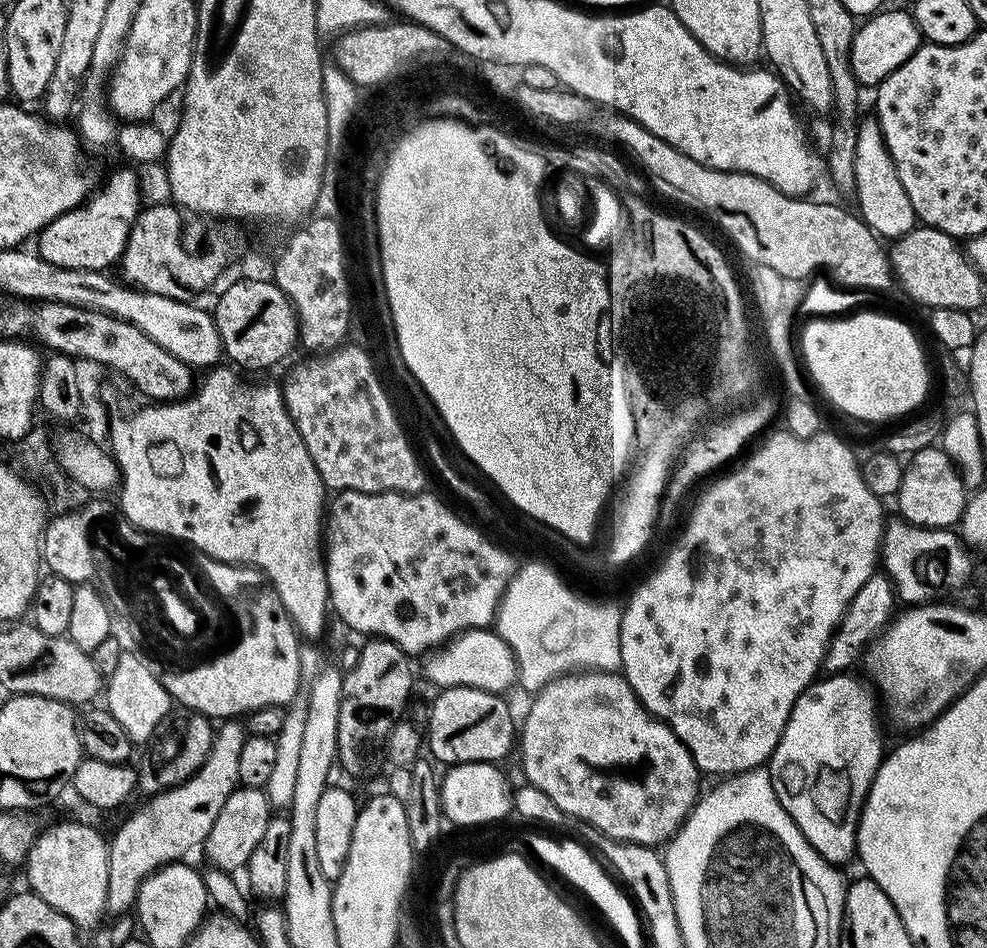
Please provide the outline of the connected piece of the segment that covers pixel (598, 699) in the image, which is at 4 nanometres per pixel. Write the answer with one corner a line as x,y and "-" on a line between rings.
577,670
567,676
559,676
557,680
551,680
545,688
541,688
539,692
535,693
531,700
532,705
529,706
528,713
524,716
524,724
522,720
522,727
518,732
520,764
524,767
525,778
528,779
525,781
531,787
542,790
542,794
546,794
546,798
550,798
550,802
554,802
554,806
558,806
558,810
562,810
565,817
572,819
573,816
574,819
581,820
582,823
589,824
592,828
597,828
602,835
609,836
612,842
633,846
639,846
639,844
667,845
668,841
680,831
689,812
695,808
697,800
702,795
702,787
700,788
702,773
700,767
694,762
690,750
686,750
686,746
676,737
674,730
670,730
670,726
666,726
644,709
642,702
634,694
634,690
628,685
623,675
619,671

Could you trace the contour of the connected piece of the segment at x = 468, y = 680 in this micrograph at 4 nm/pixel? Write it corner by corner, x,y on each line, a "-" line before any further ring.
471,628
468,632
460,633
443,648
433,651
424,662
424,676
430,683
436,684
437,689
466,686
504,694
507,693
507,688
511,684
515,685
518,680
512,648
499,632
486,628

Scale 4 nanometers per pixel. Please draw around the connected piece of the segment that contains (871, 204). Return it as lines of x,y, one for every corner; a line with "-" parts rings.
875,118
859,121
858,150
854,154
854,178
856,179
854,199
858,215
877,237
895,242
911,228
917,227
916,211
914,206
910,206
910,198
906,198
906,190
902,190
902,182
898,182
896,167
888,153
880,124

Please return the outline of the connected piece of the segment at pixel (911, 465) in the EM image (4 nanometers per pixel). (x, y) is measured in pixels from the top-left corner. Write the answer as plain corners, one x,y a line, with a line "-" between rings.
929,446
910,456
898,493
899,500
899,515
909,524
917,524
920,528
946,529
959,525
964,514
966,489
960,473
952,464
952,459
944,453
943,447

